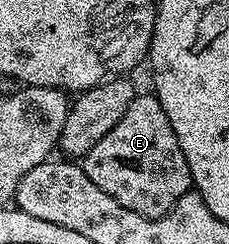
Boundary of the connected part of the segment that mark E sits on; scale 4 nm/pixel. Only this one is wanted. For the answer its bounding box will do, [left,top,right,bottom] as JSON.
[81,96,192,219]

